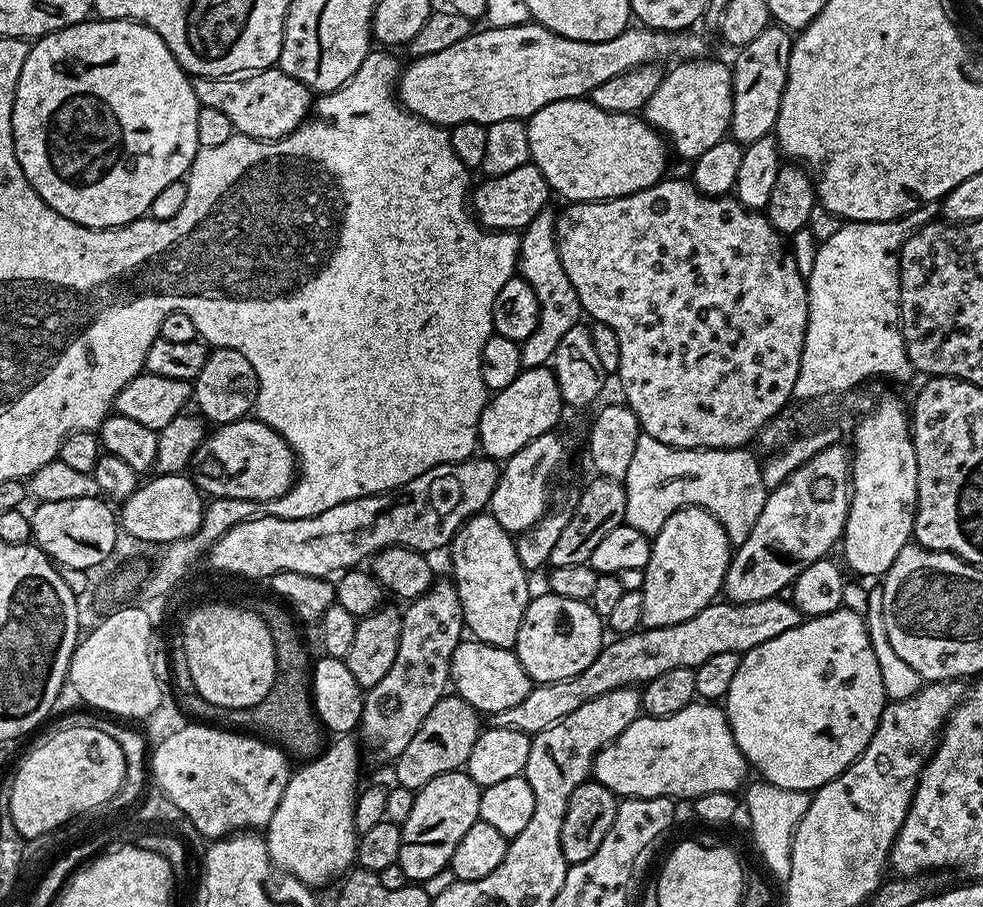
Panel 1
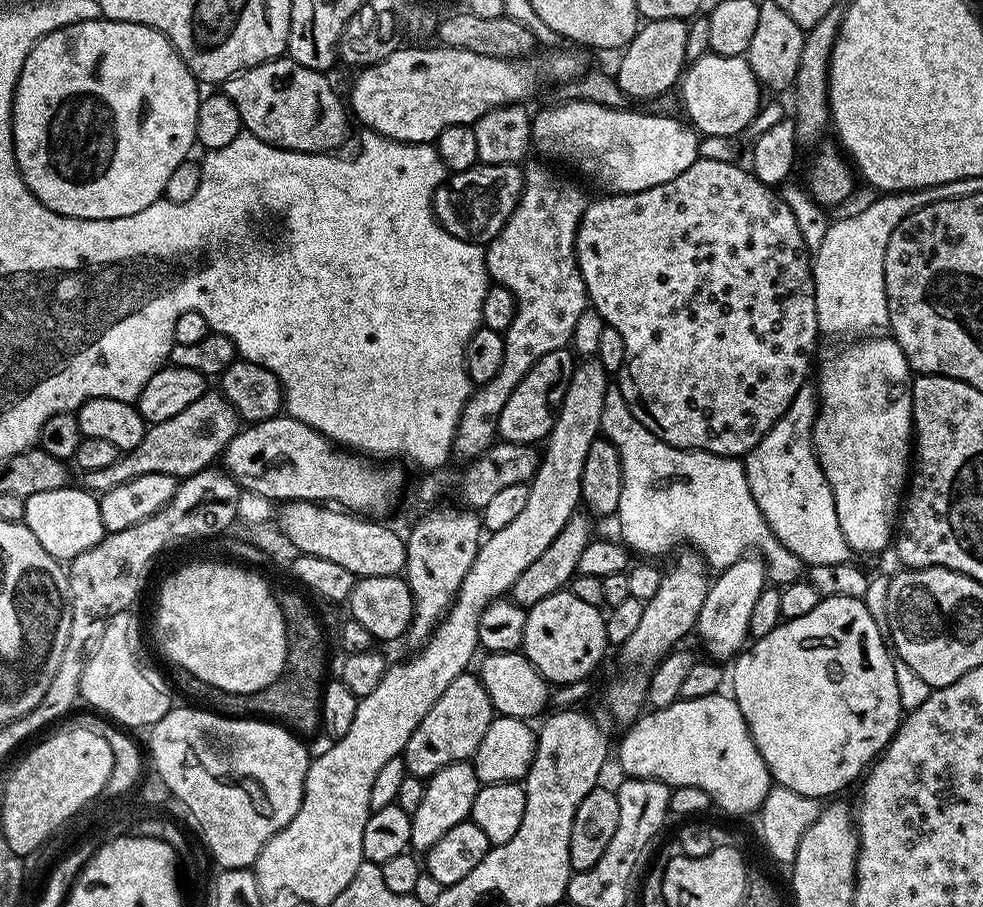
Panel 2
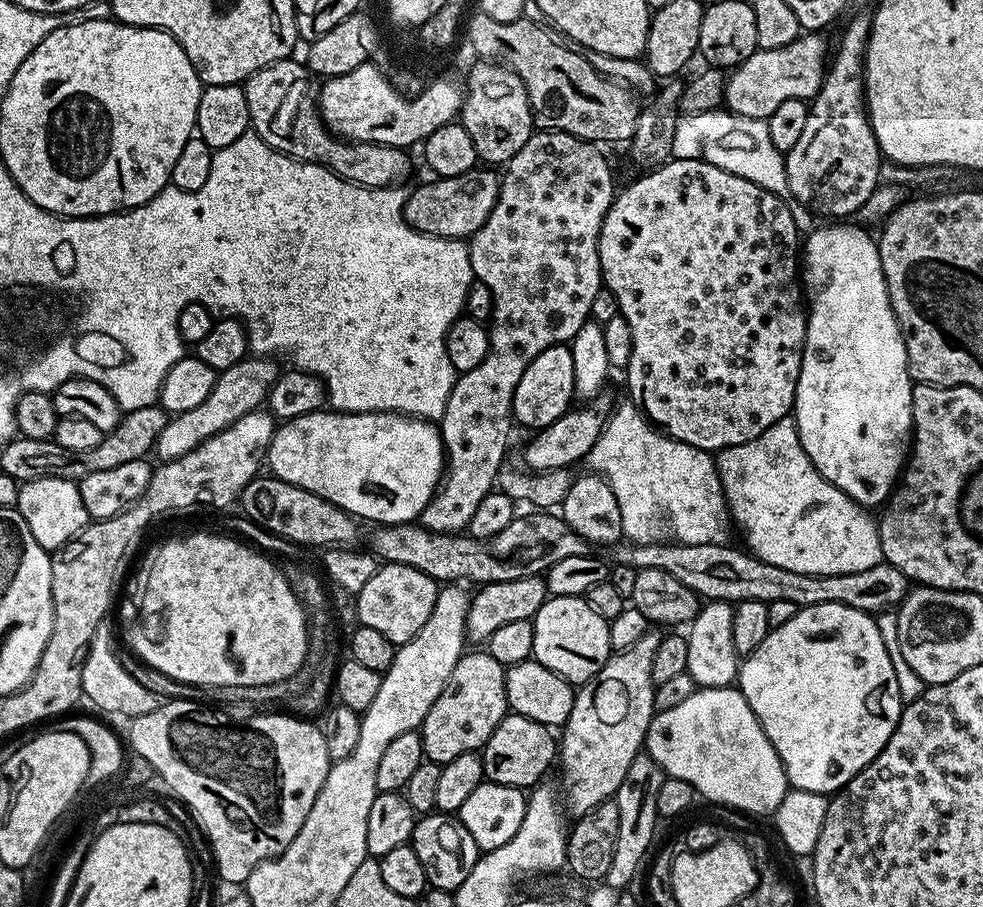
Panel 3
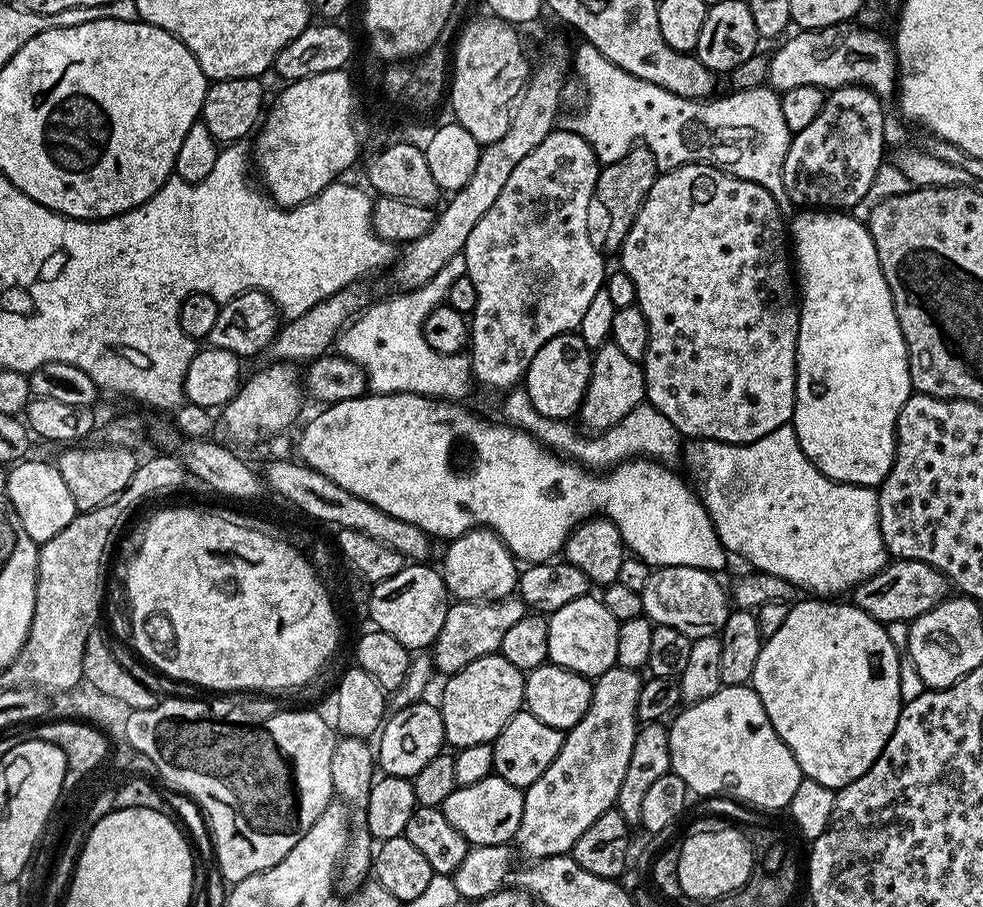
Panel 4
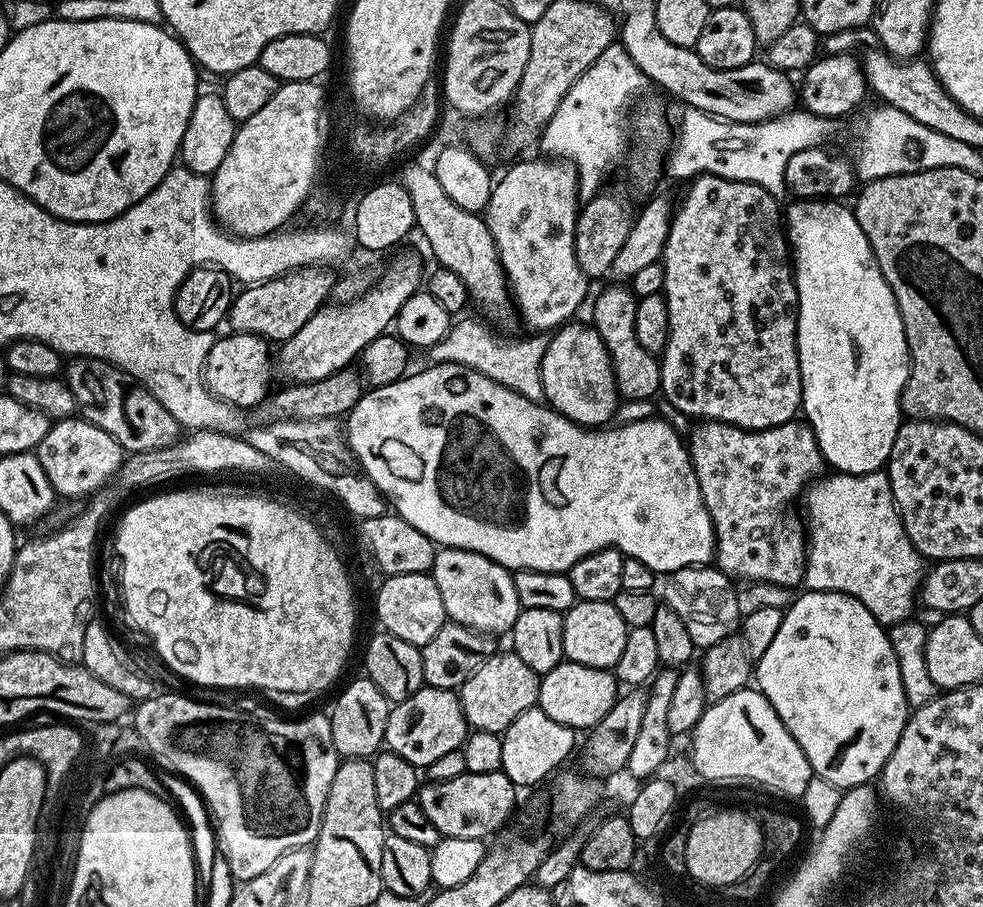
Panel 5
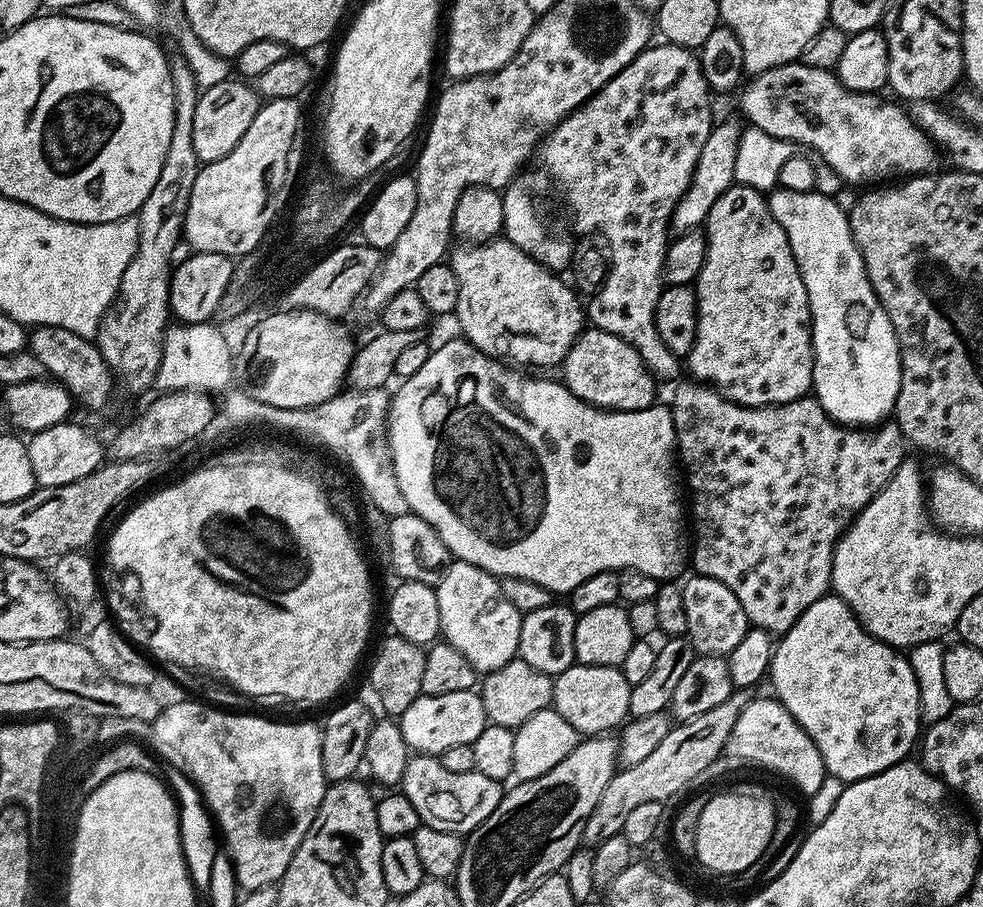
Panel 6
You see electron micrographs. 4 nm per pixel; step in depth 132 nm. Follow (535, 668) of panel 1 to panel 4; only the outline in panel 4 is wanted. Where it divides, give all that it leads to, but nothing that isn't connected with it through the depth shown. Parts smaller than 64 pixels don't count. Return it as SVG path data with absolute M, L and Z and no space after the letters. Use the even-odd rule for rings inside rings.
M589 594L551 613L548 621L548 660L579 676L595 678L616 667L620 621L606 610L603 599Z

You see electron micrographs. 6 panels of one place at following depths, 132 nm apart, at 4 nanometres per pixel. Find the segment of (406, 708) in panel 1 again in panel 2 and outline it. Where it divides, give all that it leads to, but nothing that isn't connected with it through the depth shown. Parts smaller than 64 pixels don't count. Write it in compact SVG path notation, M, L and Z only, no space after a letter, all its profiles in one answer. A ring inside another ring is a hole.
M455 507L426 513L406 532L406 566L402 575L408 581L408 593L412 596L412 621L406 637L412 650L423 648L439 628L448 607L456 600L462 578L466 578L470 566L474 566L474 558L482 543L481 517L467 507Z

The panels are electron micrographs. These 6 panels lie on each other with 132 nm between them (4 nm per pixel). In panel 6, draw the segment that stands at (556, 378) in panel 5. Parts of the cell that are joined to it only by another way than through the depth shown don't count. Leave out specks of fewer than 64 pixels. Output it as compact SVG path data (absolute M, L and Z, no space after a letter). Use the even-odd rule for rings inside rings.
M589 327L570 346L562 365L562 383L578 398L609 412L641 412L657 403L658 381L644 365L638 350L601 328Z

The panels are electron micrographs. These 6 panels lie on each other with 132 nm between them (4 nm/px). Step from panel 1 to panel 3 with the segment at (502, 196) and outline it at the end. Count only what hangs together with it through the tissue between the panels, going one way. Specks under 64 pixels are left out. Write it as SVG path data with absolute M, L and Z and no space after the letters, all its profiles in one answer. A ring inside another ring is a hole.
M477 166L471 172L457 176L441 176L432 178L429 184L420 184L416 189L408 192L408 201L404 203L404 217L414 230L425 232L431 236L441 236L451 240L464 240L470 238L490 218L490 210L494 210L494 202L498 202L501 177L496 176L491 167Z

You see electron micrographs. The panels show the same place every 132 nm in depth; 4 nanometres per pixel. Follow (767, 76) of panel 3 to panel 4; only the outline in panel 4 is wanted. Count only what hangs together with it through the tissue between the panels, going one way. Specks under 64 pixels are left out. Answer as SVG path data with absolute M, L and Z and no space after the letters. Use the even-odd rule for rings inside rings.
M852 22L797 31L797 36L789 35L783 41L785 44L776 53L771 53L767 83L781 94L786 90L794 90L794 86L818 86L833 90L860 85L878 97L887 98L898 88L896 49L889 37L887 40L878 32Z

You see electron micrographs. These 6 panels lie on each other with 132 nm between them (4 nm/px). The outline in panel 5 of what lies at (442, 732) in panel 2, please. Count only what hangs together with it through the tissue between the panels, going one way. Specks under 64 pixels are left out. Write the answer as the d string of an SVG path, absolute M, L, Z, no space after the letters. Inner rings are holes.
M497 650L489 660L482 662L482 666L478 666L478 670L474 670L474 674L470 674L470 678L466 678L458 695L469 729L503 734L518 714L526 714L526 710L537 707L540 676L530 670L516 652Z

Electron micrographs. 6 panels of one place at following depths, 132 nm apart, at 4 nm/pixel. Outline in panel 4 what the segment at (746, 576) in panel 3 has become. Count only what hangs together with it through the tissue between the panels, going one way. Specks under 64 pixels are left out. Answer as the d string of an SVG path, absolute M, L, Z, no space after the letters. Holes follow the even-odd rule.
M899 558L885 564L882 571L866 578L850 592L851 603L885 626L890 622L916 620L926 614L926 610L934 610L934 606L949 599L949 596L950 581L938 569L926 562Z

